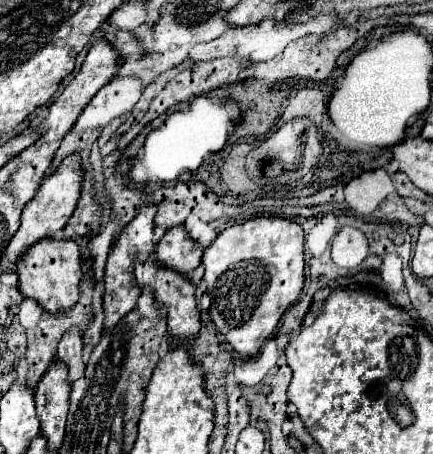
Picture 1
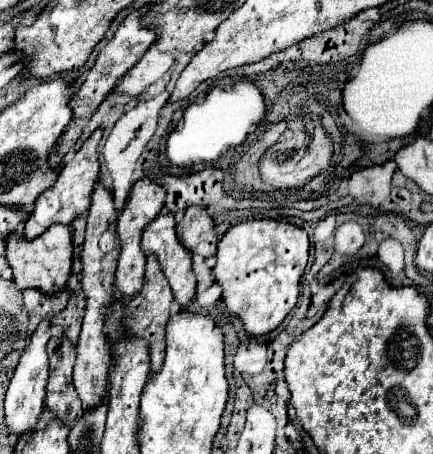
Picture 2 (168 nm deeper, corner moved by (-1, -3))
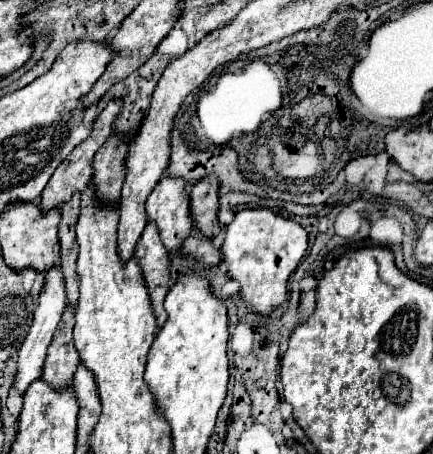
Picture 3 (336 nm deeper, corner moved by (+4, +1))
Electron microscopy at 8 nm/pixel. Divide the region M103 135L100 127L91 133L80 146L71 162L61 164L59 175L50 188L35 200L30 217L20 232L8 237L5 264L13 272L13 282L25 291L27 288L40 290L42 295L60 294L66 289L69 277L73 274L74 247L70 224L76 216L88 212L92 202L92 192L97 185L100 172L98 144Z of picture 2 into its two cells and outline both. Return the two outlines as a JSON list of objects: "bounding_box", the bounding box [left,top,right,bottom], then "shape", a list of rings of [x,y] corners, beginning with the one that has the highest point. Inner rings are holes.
[{"bounding_box":[20,127,103,240],"shape":[[[100,127],[88,136],[71,162],[67,162],[64,165],[61,164],[59,175],[57,175],[53,186],[47,188],[35,200],[34,207],[30,210],[30,217],[20,230],[25,240],[33,240],[41,236],[53,224],[70,226],[76,216],[89,211],[92,202],[92,192],[97,185],[97,178],[100,172],[97,147],[102,135],[103,129]]]},{"bounding_box":[5,224,74,295],"shape":[[[53,224],[41,236],[33,240],[25,240],[21,232],[15,233],[6,240],[5,264],[13,272],[13,282],[25,291],[27,288],[40,290],[42,295],[60,294],[66,289],[69,277],[73,274],[74,247],[72,246],[71,227],[63,224]]]}]

